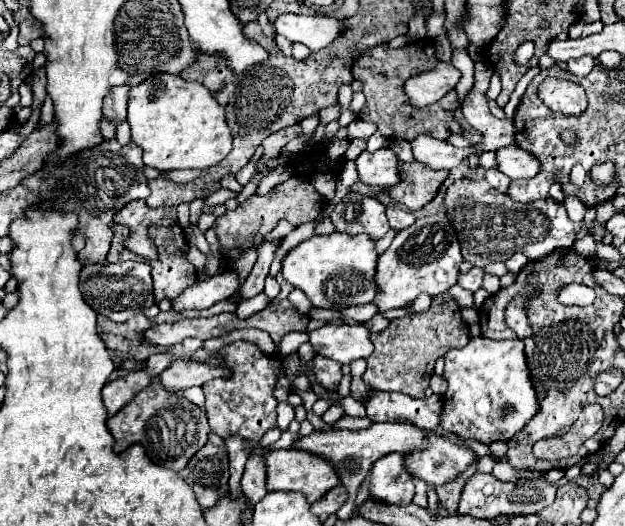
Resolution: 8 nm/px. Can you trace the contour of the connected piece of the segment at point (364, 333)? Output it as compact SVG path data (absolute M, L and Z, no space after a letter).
M324 324L310 332L310 344L316 354L336 360L342 366L350 366L350 362L358 358L368 358L374 350L370 332L362 324Z

